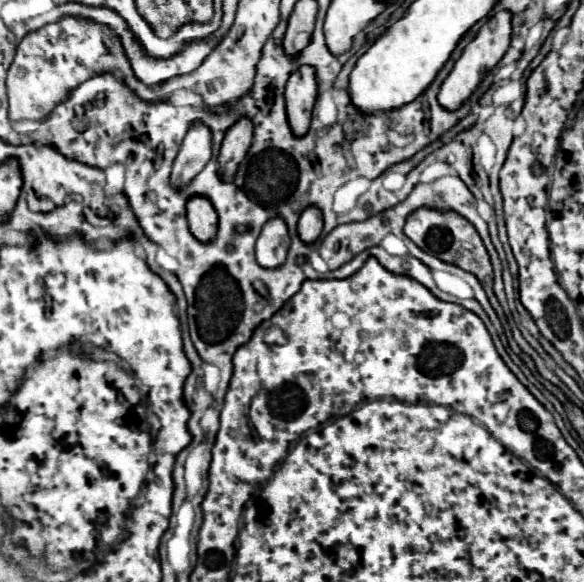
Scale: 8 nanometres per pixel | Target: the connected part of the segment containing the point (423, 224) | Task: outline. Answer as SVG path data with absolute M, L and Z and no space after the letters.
M420 208L420 210L412 212L410 218L406 220L404 234L420 250L424 250L424 252L440 258L442 262L456 264L458 268L474 274L480 280L480 284L482 284L482 288L484 288L490 304L494 306L498 318L504 320L502 308L500 308L500 304L498 304L498 300L496 300L496 296L492 292L492 264L490 264L488 252L486 252L486 248L484 248L484 244L482 244L482 240L478 236L478 232L474 230L474 226L468 220L464 220L462 216L458 216L456 212L436 212L436 210L430 210L430 208Z

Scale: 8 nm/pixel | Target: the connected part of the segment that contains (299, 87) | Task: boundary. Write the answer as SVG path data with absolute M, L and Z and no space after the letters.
M300 66L286 84L286 114L294 136L306 136L316 102L316 76L312 66Z

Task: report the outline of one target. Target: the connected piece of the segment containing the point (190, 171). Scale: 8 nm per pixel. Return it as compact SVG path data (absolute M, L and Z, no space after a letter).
M194 124L188 130L172 166L172 174L170 174L172 188L182 190L184 186L188 186L188 182L192 182L192 178L210 162L212 158L210 140L212 134L202 124Z

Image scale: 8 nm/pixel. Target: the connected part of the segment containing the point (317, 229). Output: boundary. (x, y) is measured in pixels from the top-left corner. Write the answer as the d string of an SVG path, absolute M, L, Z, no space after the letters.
M310 206L302 212L298 220L298 236L304 244L314 244L322 234L322 214L316 206Z

